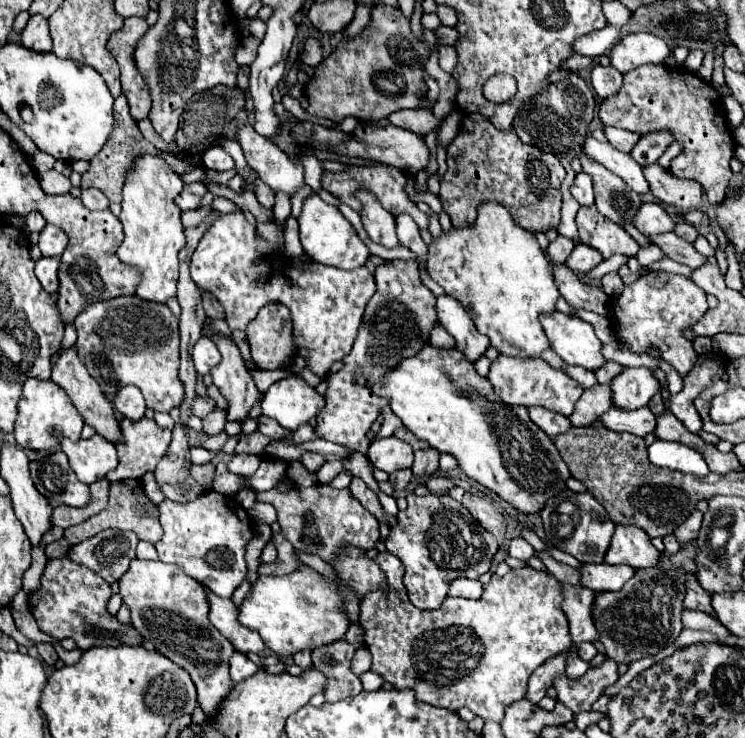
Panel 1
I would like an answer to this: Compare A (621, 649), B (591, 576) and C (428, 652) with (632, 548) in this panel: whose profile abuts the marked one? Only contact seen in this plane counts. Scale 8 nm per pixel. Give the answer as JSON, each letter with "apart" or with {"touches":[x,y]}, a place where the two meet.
{"A":{"touches":[649,566]},"B":{"touches":[620,564]},"C":"apart"}

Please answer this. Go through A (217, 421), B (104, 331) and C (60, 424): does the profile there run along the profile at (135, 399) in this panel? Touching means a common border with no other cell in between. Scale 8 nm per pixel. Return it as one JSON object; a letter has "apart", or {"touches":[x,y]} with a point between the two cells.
{"A":"apart","B":{"touches":[140,391]},"C":"apart"}

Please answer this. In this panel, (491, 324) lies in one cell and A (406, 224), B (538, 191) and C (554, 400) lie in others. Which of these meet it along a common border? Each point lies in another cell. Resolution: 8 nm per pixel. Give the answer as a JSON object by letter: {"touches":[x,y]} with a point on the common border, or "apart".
{"A":{"touches":[427,255]},"B":{"touches":[502,205]},"C":{"touches":[519,357]}}

